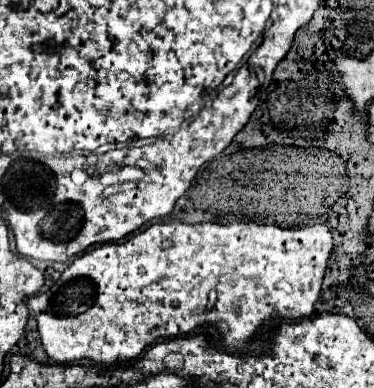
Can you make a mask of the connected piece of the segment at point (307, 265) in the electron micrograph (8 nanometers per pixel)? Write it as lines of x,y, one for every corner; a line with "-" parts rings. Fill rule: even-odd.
180,221
154,223
146,231
130,235
124,243
100,245
96,249
86,251
82,257
78,257
62,273
62,277
50,287
50,291
32,295
28,299
28,309
36,313
34,317
38,321
40,339
42,339
42,345
44,345
48,357
58,361
58,363
76,363
76,361
88,359
88,361
108,363
110,365
110,363
116,363
116,361
130,361
130,359
136,359
156,339
188,335
190,331
194,331
196,327
200,327
204,323
216,323
220,333
222,333
222,339
224,339
224,343
228,347
244,349
248,345
248,339
258,331
258,327
262,325
264,319
270,319
274,315
278,315
278,319
302,319
306,315
312,315
314,303
316,303
316,299
320,295
320,287
322,287
322,279
324,279
324,271
326,271
330,251
332,251
332,233
330,233
330,229
326,225
312,225
312,227
300,227
300,229
282,229
282,227
276,227
276,225
258,225
258,223
252,223
252,221
250,223
230,223
230,225
218,225
218,223
186,225
186,223
180,223
-
212,291
216,291
216,301
210,301
-
68,305
92,305
92,307
86,309
84,313
78,313
78,315
64,315
64,307
68,307

